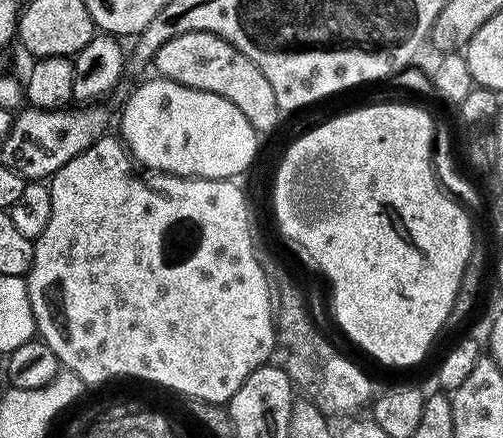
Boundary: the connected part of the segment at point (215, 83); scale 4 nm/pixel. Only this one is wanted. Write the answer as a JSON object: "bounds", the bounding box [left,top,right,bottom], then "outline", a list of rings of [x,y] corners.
{"bounds":[153,32,281,133],"outline":[[[190,32],[181,34],[161,50],[157,50],[153,61],[160,77],[172,80],[178,84],[184,84],[197,90],[205,90],[233,102],[249,118],[249,122],[255,128],[256,133],[271,132],[279,124],[281,109],[277,98],[273,98],[273,86],[241,50],[237,50],[229,42],[225,42],[217,34],[212,32]]]}

